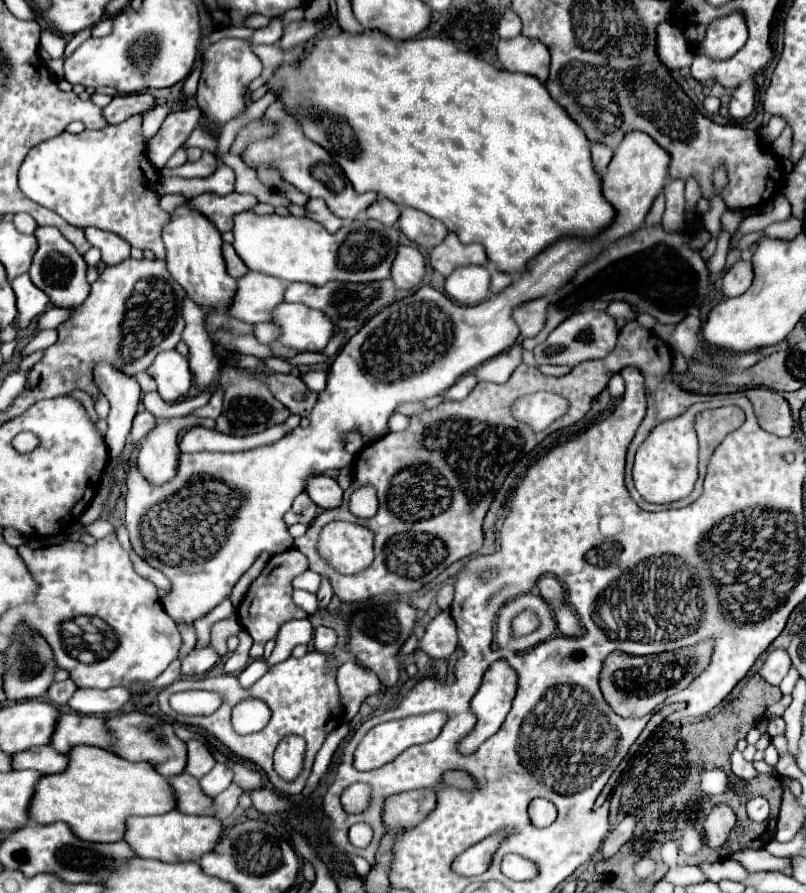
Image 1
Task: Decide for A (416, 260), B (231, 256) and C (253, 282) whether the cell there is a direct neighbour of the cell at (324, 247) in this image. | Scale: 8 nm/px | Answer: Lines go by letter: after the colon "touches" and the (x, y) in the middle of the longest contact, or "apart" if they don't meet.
A: touches (394, 259)
B: touches (240, 257)
C: touches (269, 275)

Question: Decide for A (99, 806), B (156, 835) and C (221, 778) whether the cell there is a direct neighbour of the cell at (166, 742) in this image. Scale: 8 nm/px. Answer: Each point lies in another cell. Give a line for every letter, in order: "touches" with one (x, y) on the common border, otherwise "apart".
A: touches (139, 761)
B: apart
C: apart

